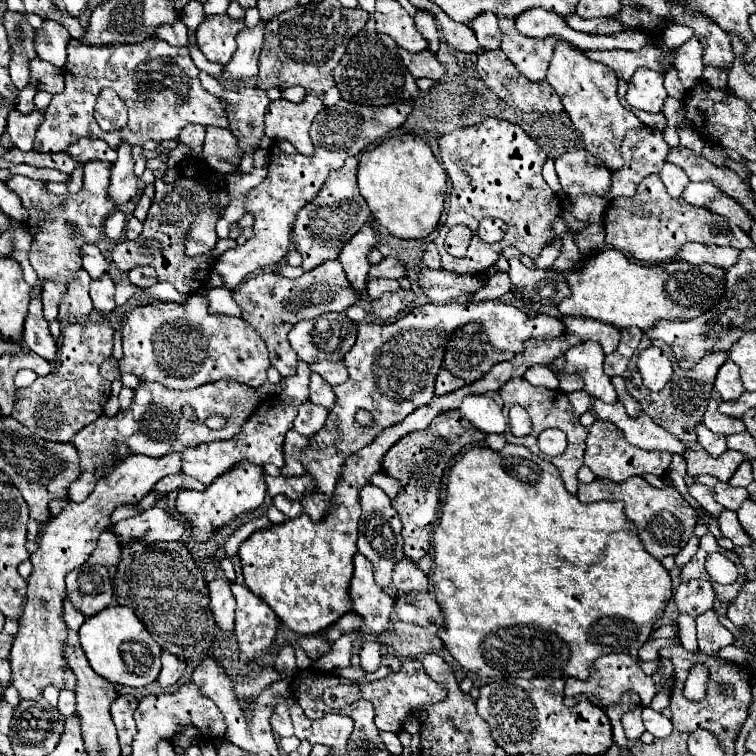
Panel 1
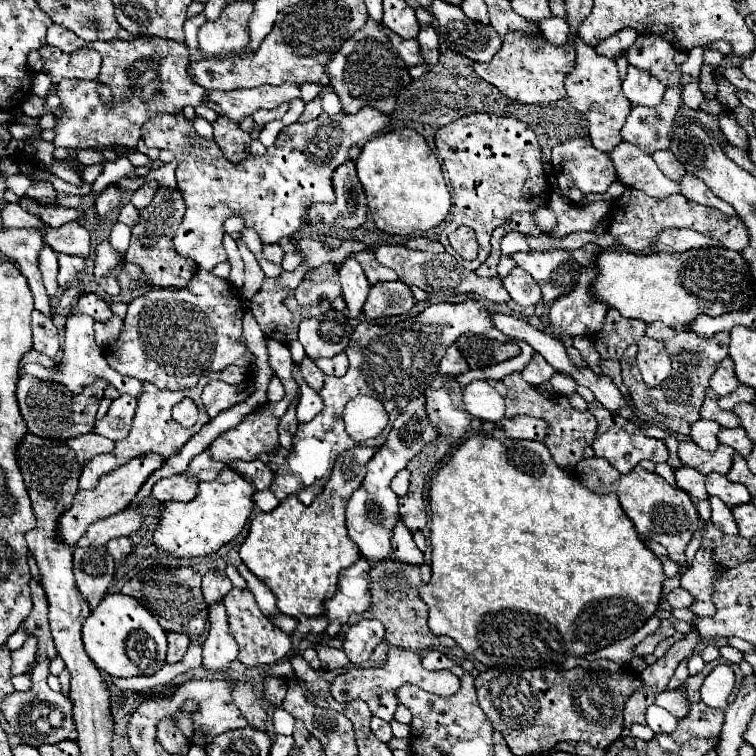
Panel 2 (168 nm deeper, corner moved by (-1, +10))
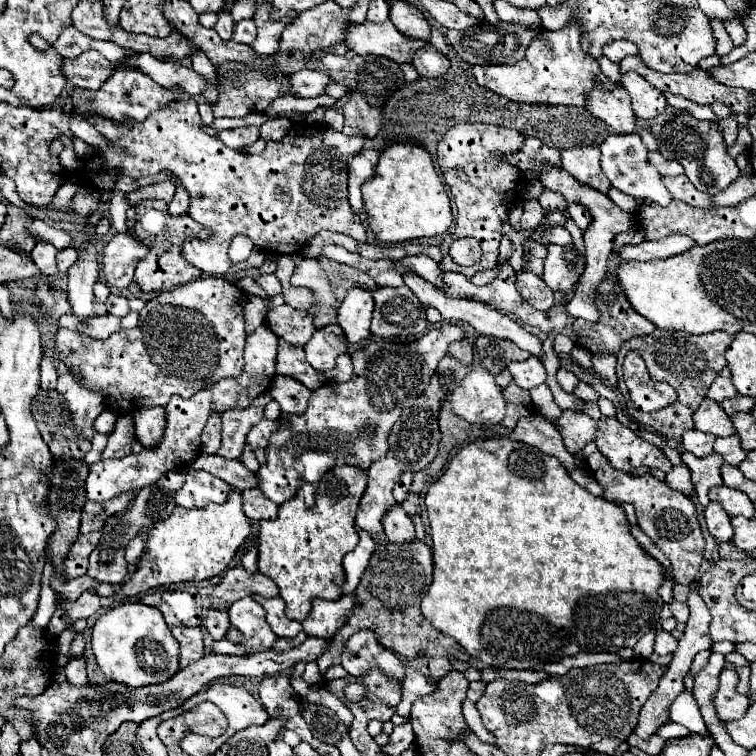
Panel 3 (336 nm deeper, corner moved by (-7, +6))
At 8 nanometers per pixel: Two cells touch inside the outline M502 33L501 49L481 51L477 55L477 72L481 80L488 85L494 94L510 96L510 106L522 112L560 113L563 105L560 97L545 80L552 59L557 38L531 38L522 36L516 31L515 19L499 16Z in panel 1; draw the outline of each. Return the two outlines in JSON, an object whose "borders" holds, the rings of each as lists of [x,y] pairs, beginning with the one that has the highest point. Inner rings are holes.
{"borders":[[[[499,16],[501,51],[531,81],[544,81],[557,38],[531,38],[516,31],[515,19]]],[[[501,49],[481,51],[477,55],[477,72],[481,80],[488,85],[494,94],[506,94],[506,100],[510,96],[510,106],[521,110],[522,112],[542,112],[542,113],[560,113],[563,112],[563,105],[560,97],[553,91],[549,82],[531,81],[523,76],[514,66],[514,63],[508,60]]]]}

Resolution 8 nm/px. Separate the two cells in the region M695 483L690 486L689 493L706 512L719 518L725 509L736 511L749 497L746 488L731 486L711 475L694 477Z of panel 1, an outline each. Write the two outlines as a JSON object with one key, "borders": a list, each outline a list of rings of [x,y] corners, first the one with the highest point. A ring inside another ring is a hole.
{"borders":[[[[698,475],[694,477],[695,483],[705,484],[713,489],[715,500],[718,501],[724,509],[736,511],[749,497],[746,488],[731,486],[730,483],[722,482],[711,475]]],[[[694,483],[690,486],[689,493],[697,501],[697,505],[702,506],[714,518],[719,518],[724,513],[724,506],[715,500],[712,488],[705,484]]]]}

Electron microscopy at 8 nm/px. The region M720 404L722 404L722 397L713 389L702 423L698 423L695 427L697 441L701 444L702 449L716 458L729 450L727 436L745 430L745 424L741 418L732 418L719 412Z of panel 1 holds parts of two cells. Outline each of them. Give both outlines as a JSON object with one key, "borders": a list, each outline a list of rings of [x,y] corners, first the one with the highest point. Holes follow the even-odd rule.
{"borders":[[[[715,389],[709,396],[708,407],[706,408],[702,423],[716,434],[730,436],[745,430],[745,424],[741,418],[732,418],[719,412],[718,408],[722,404],[722,397]]],[[[703,423],[696,425],[695,432],[698,443],[701,444],[702,449],[709,452],[709,455],[718,458],[721,454],[724,454],[726,450],[729,450],[727,447],[727,437],[723,436],[723,434],[712,432],[712,430]]]]}

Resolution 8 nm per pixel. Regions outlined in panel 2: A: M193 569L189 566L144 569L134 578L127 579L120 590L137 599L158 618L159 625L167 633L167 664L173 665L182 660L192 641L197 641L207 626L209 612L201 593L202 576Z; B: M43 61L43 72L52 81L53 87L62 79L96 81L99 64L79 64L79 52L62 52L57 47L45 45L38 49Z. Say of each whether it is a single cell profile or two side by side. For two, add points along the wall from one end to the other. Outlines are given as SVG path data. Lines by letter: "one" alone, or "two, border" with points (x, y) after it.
A: two, border (167, 633), (169, 631), (182, 632), (191, 641)
B: one

